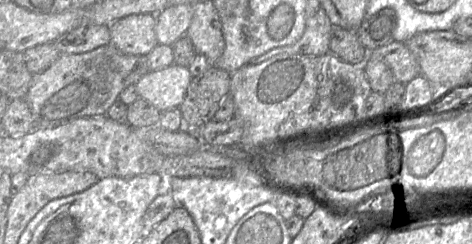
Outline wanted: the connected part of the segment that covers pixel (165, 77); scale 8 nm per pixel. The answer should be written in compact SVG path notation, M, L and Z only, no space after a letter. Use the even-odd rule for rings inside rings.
M173 63L161 69L150 70L135 85L139 98L165 112L180 107L192 79L189 67Z

